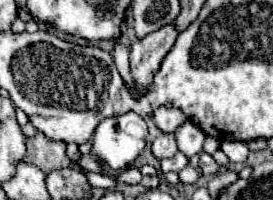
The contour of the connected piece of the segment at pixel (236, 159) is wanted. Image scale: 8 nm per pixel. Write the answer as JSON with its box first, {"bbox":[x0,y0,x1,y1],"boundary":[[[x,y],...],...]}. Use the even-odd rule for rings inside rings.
{"bbox":[221,141,249,163],"boundary":[[[223,141],[221,151],[233,161],[233,163],[245,163],[249,155],[249,147],[243,141]]]}

